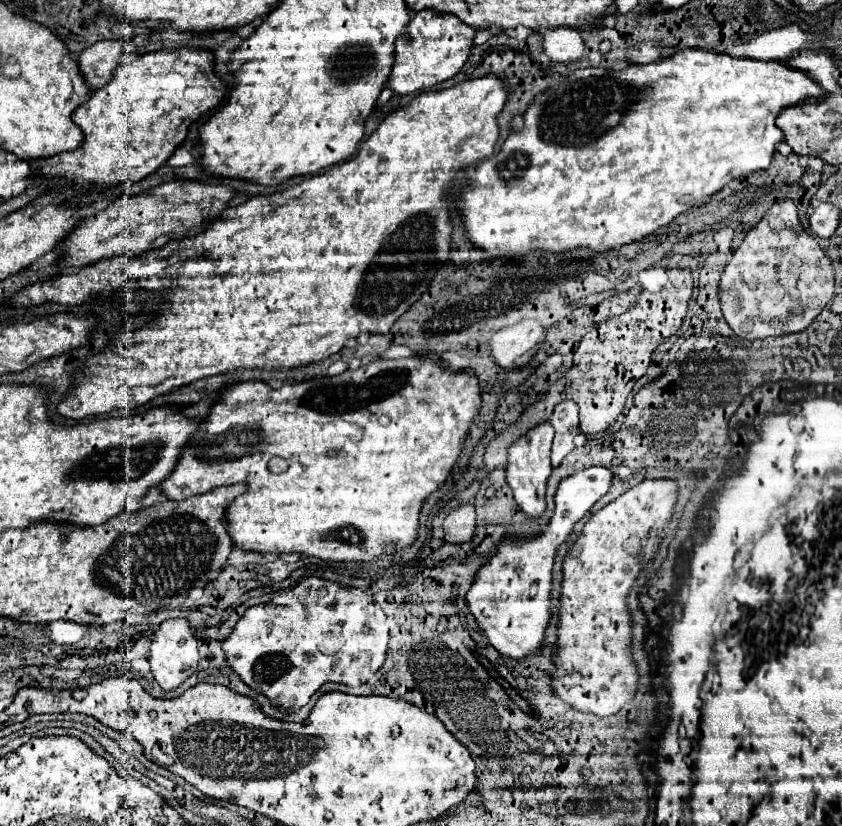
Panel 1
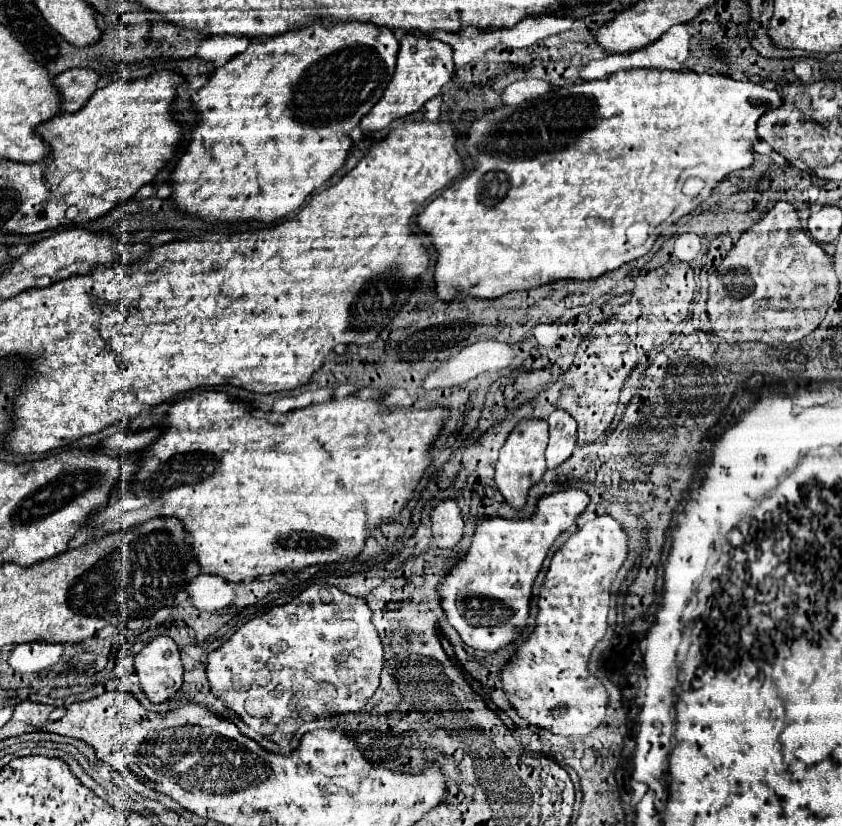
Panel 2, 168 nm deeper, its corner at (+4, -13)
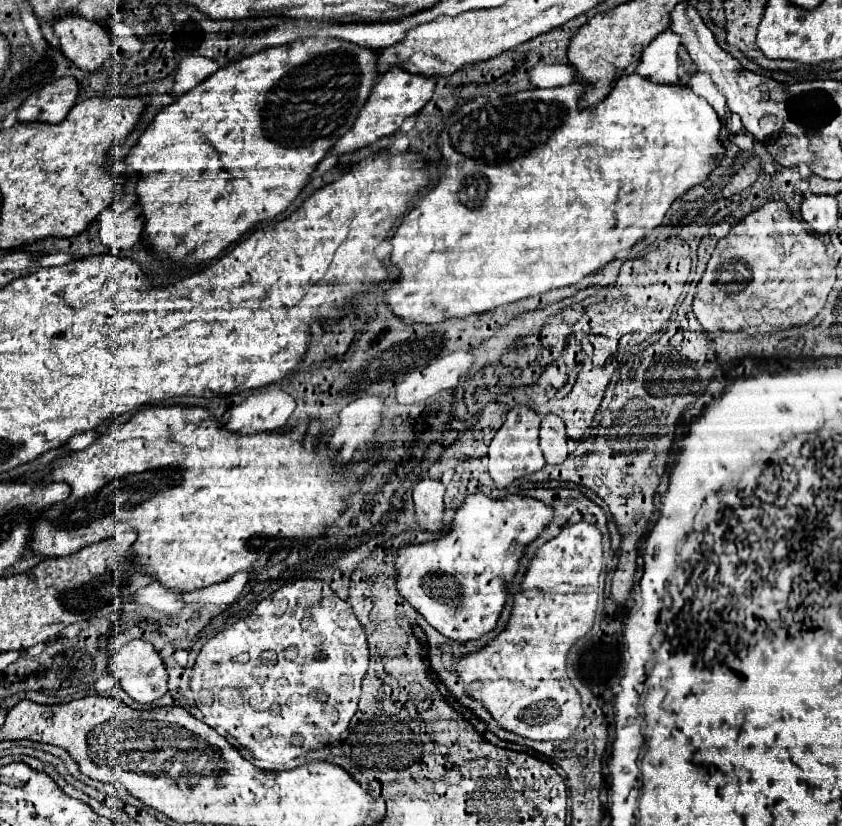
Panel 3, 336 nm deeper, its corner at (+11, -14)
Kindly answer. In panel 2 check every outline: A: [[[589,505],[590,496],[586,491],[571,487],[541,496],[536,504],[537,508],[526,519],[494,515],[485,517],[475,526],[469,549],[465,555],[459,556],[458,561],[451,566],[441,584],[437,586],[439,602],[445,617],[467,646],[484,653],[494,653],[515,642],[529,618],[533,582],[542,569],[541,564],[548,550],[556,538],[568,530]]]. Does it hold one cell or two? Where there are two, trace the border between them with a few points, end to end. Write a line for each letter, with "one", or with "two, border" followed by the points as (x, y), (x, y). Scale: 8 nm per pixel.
A: one

